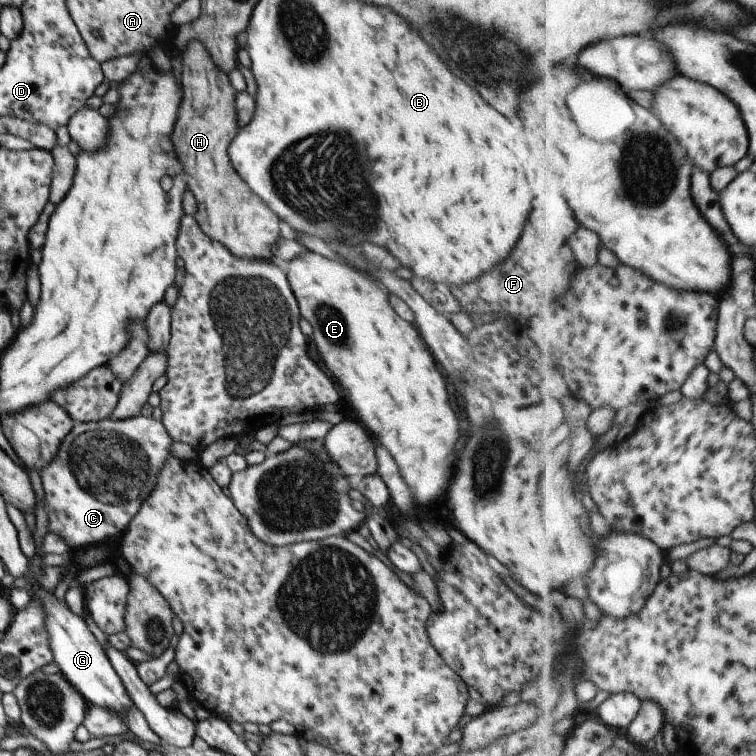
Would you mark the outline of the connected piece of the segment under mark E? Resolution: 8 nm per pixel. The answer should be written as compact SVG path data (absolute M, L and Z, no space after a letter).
M307 249L302 256L287 261L283 267L301 316L313 328L311 339L315 340L318 354L322 356L324 366L338 380L341 392L348 392L348 400L361 424L392 454L413 498L420 504L434 502L452 482L460 424L448 404L446 382L438 372L435 358L420 332L413 323L400 318L392 310L388 300L390 293L384 292L386 290L379 282L367 278L366 274L354 270L352 266Z

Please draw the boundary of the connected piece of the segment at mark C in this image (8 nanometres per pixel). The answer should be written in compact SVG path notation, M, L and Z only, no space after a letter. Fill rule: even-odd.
M138 414L126 420L108 417L96 422L75 423L62 441L56 458L39 472L44 488L49 532L60 536L68 544L70 554L104 542L116 541L127 530L132 518L140 512L142 502L156 488L158 472L162 470L166 458L174 456L171 452L173 443L166 427L151 416Z

